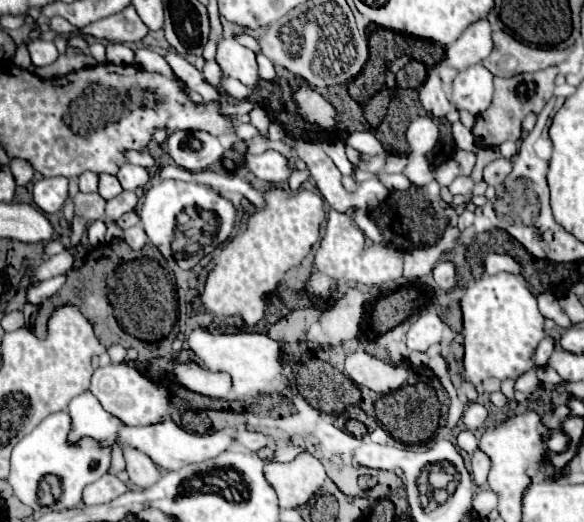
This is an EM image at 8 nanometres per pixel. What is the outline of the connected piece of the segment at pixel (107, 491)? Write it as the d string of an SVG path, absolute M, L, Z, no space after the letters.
M107 473L99 481L95 481L95 483L91 483L91 485L85 487L85 491L83 491L83 503L85 505L109 503L109 501L117 499L119 495L123 495L125 491L127 491L127 485L123 481L119 481L115 475Z

